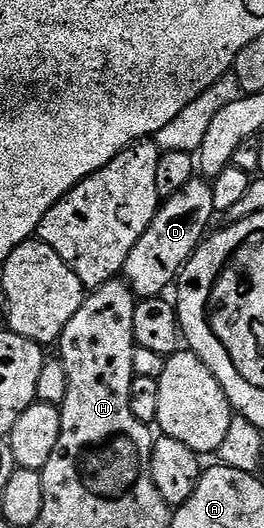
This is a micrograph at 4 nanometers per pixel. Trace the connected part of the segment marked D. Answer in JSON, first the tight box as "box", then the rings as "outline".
{"box":[122,176,217,299],"outline":[[[199,176],[191,177],[174,192],[174,196],[163,199],[150,227],[131,249],[122,271],[125,281],[139,299],[159,297],[166,292],[166,287],[170,285],[170,288],[179,279],[181,270],[204,241],[210,230],[208,225],[217,214],[211,181]]]}

